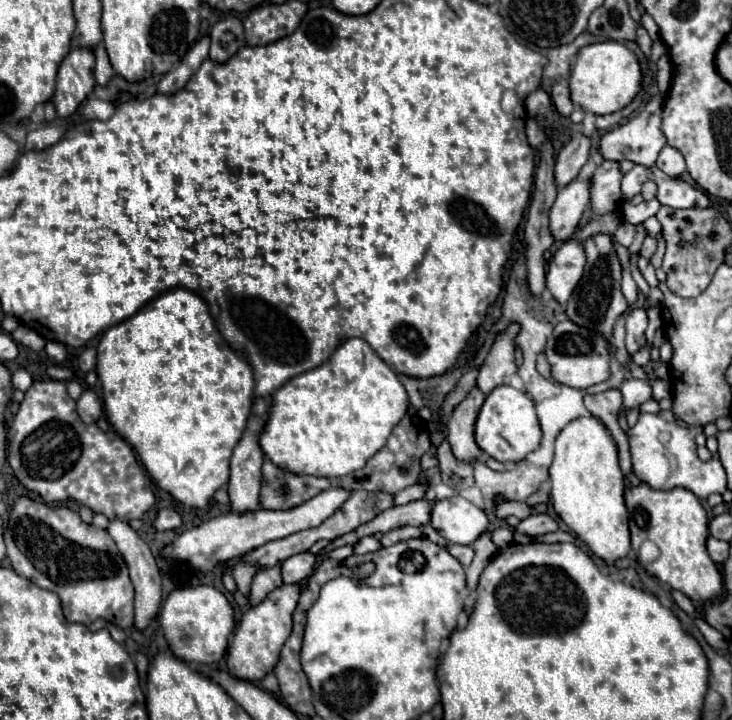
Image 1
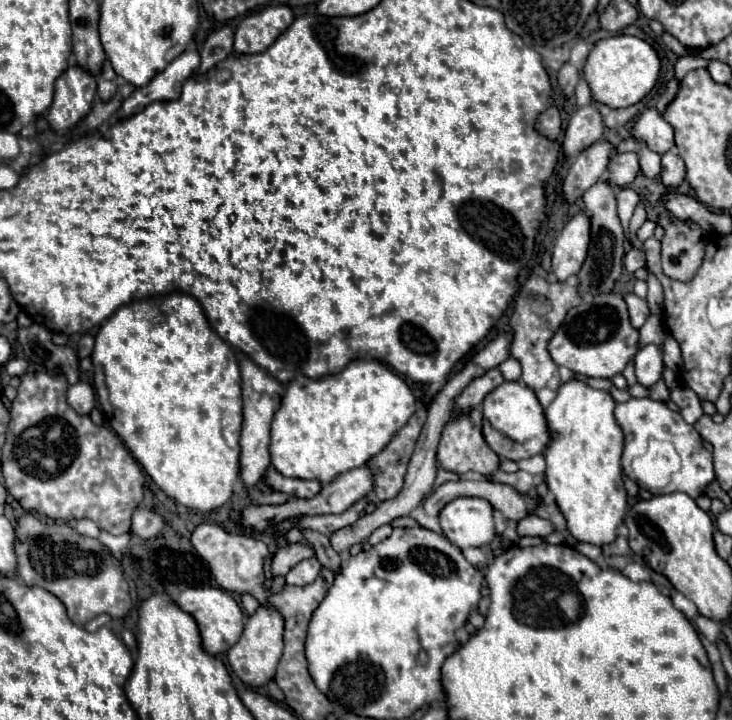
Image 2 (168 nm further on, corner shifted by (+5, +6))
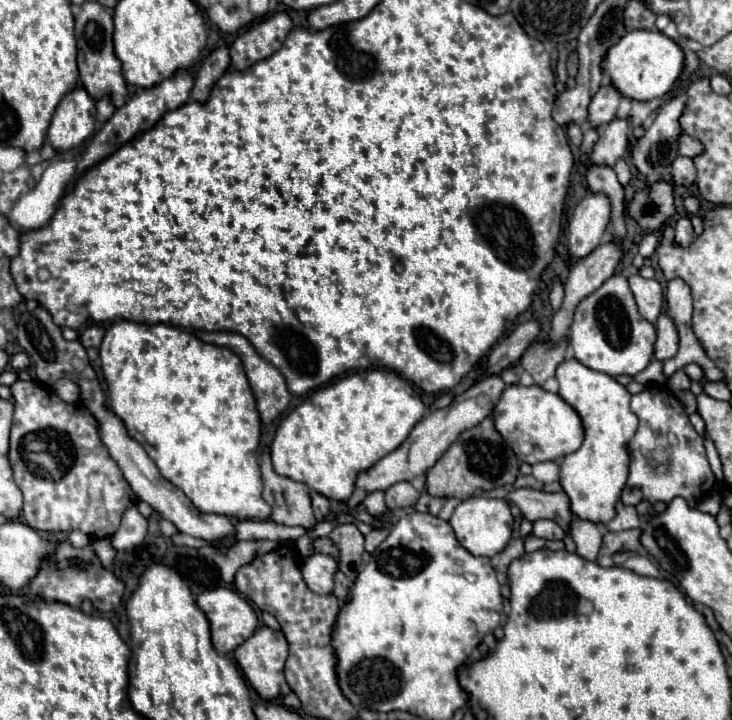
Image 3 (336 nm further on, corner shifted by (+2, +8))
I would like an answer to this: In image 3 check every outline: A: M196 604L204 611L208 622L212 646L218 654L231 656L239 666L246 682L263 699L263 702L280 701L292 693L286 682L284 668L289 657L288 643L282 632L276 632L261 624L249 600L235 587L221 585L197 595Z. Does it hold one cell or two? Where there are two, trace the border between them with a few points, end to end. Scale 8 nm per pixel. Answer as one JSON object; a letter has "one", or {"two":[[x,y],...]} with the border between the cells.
{"A":{"two":[[260,623],[255,631],[232,652],[231,656]]}}

